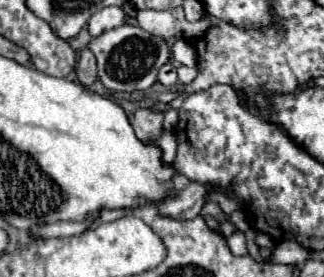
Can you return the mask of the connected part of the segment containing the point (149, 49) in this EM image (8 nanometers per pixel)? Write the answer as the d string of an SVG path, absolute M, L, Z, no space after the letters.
M123 24L121 28L113 28L101 34L99 38L93 38L89 48L97 58L99 80L103 82L105 88L113 92L147 90L157 82L161 66L167 64L171 58L171 50L161 36L153 36L145 32L141 26L131 26L131 24Z

